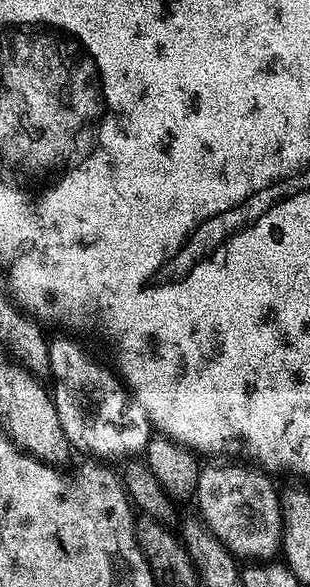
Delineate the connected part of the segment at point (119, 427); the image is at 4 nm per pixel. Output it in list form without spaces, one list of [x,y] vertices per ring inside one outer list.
[[[71,336],[49,340],[50,374],[56,377],[54,400],[58,423],[66,431],[66,439],[77,454],[89,453],[101,462],[136,459],[154,436],[152,425],[142,407],[130,396],[125,384],[107,364],[99,365],[94,358],[71,341]]]

